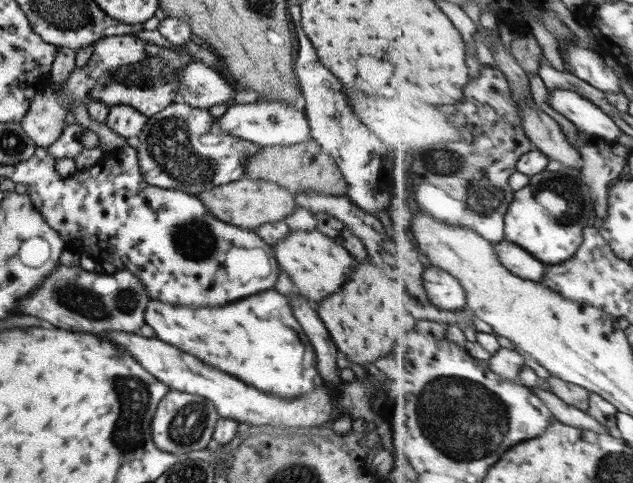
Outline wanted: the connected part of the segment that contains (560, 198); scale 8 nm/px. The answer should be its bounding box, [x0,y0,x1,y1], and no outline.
[506,167,598,266]

